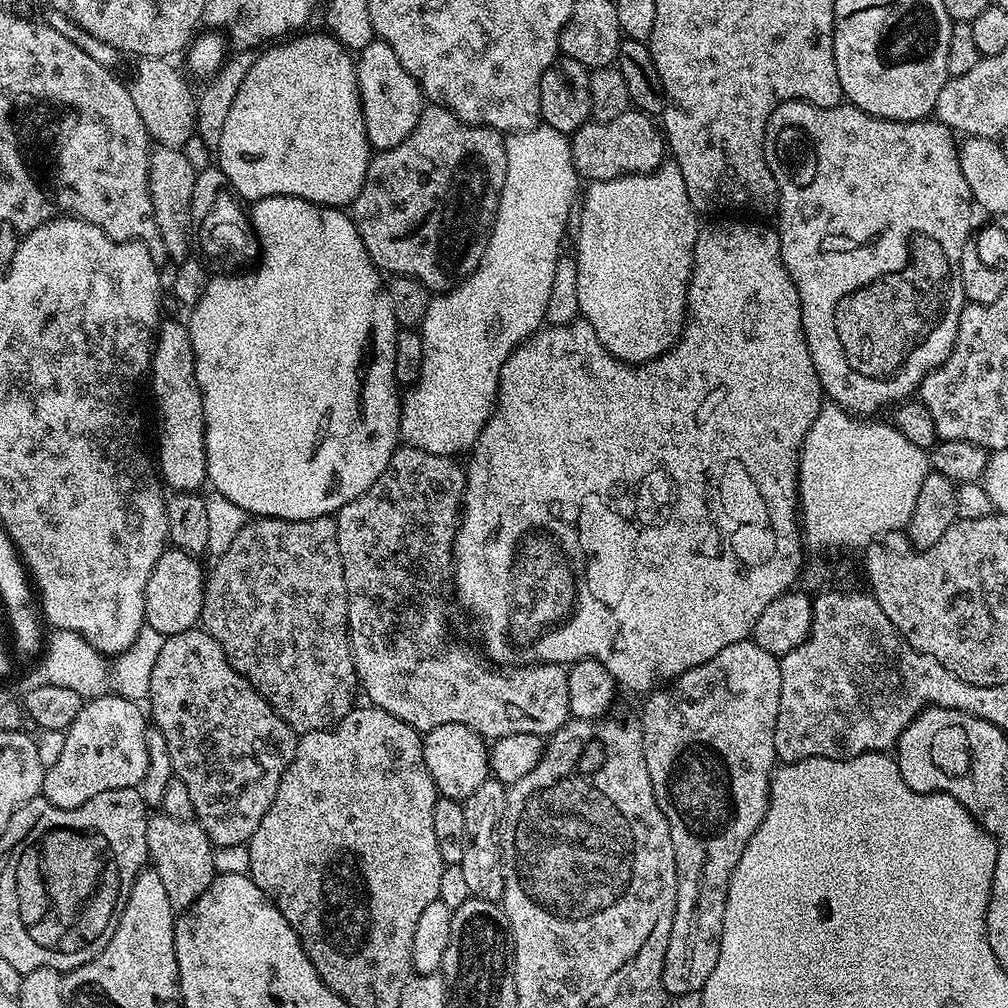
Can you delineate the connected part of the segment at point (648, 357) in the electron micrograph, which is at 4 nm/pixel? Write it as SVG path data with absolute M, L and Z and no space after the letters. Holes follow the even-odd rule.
M665 162L654 172L643 172L640 176L619 176L613 180L597 180L589 183L587 188L578 208L580 229L576 232L574 253L578 270L580 316L590 322L590 326L594 326L594 334L598 334L598 342L602 342L605 350L624 363L637 365L657 360L662 353L669 352L674 347L684 329L688 307L688 279L692 277L698 213L686 194L682 170L674 162ZM634 196L638 200L638 208L628 204L626 210L624 204L624 208L618 206L618 212L612 208L612 204L608 206L610 200L624 198L626 202L626 198L634 200Z

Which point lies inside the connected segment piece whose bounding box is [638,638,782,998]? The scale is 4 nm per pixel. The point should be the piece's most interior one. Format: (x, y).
(709, 734)

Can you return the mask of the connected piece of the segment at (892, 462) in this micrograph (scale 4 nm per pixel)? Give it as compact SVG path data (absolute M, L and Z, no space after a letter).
M831 402L821 407L800 448L798 516L802 521L802 532L812 532L812 524L824 524L824 532L840 532L844 540L856 532L856 540L868 545L871 543L868 536L875 539L884 532L907 529L922 478L926 478L930 470L930 456L925 449L902 438L891 423L879 424L878 421L876 418L861 418Z

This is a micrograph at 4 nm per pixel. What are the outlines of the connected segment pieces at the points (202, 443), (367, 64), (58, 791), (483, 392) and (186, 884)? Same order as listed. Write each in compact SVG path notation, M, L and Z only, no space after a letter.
M168 319L161 323L152 346L150 384L151 380L152 396L156 399L156 424L160 427L156 432L156 452L154 448L158 475L172 492L203 489L208 479L204 411L187 323Z
M379 38L370 42L355 57L356 81L360 87L362 114L366 122L368 143L373 149L383 150L398 146L414 130L420 112L426 106L423 92L418 82L408 73L406 66L398 62L398 54Z
M105 694L81 703L78 718L74 718L67 732L63 733L61 740L64 741L60 744L56 761L49 763L44 769L43 799L59 808L77 808L82 806L82 802L90 802L90 798L95 798L98 794L106 794L106 790L122 790L140 785L146 774L146 734L149 727L145 709L137 701L127 700L125 696Z
M547 126L514 132L505 139L504 149L506 182L502 186L496 221L482 262L478 262L474 274L457 288L429 299L426 318L418 329L422 338L422 374L403 393L400 438L407 447L426 450L430 454L456 458L459 452L467 453L476 445L478 434L496 403L500 371L506 358L510 358L513 350L540 331L545 323L546 302L550 302L550 286L554 286L554 266L562 259L560 243L564 240L568 219L571 216L573 219L574 205L582 188L581 177L572 165L572 146L565 133Z
M163 814L149 815L146 842L151 867L158 878L162 878L162 886L166 889L170 906L174 910L190 907L218 875L214 866L214 845L195 819L170 818Z

